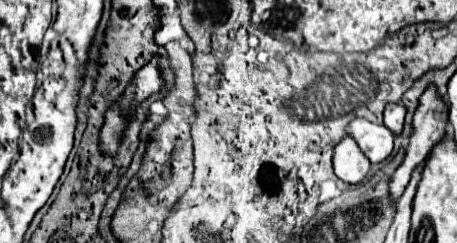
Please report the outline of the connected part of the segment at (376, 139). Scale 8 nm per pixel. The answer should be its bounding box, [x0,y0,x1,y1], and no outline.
[348,118,394,164]

